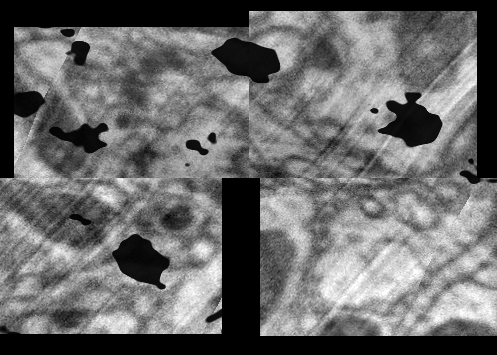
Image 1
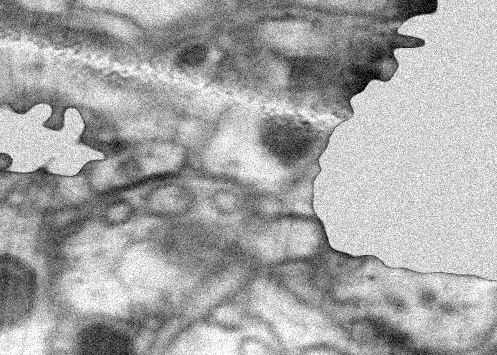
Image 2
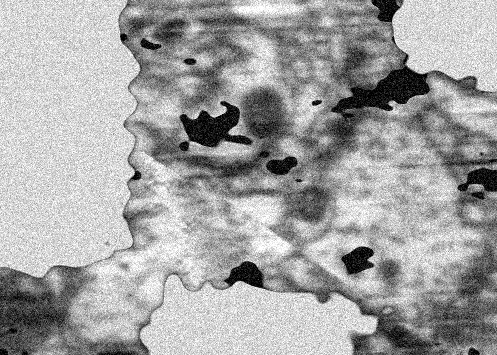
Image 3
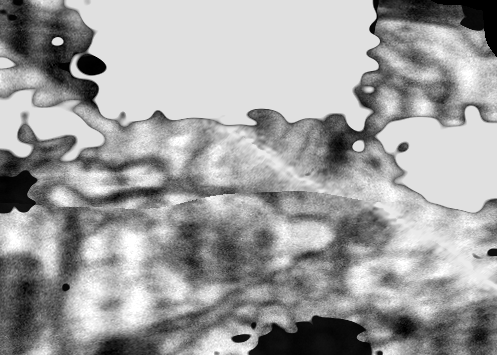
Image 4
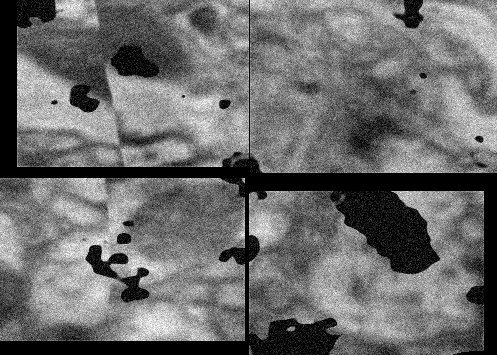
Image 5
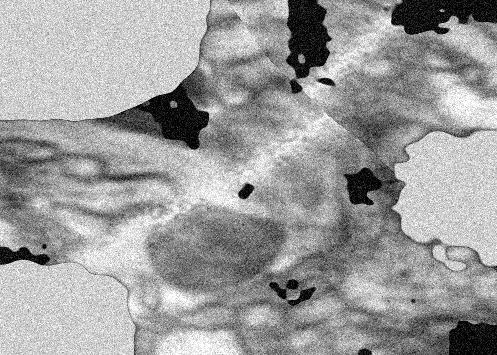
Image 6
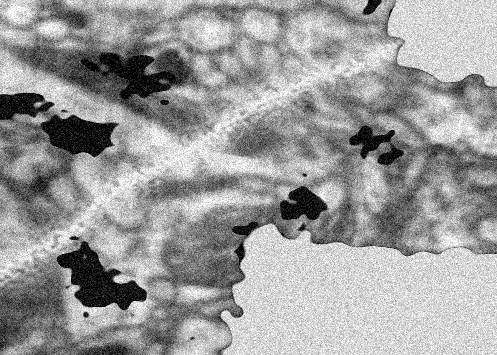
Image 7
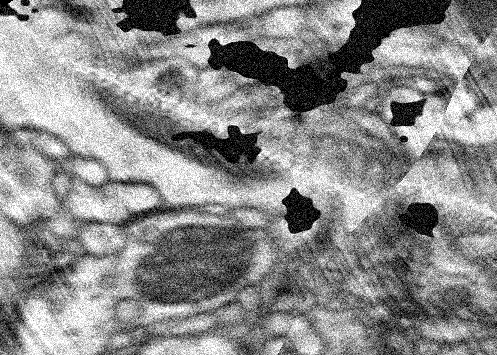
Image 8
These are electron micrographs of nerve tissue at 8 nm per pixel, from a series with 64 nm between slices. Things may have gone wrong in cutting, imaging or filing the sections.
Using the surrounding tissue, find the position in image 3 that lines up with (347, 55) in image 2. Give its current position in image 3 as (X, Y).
(335, 30)

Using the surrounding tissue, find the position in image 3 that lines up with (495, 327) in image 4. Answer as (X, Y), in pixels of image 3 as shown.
(457, 322)

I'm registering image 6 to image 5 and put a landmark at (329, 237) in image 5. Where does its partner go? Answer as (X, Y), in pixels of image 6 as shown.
(371, 251)

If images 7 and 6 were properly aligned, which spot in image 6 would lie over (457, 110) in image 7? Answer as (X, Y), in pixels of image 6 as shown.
(458, 86)

